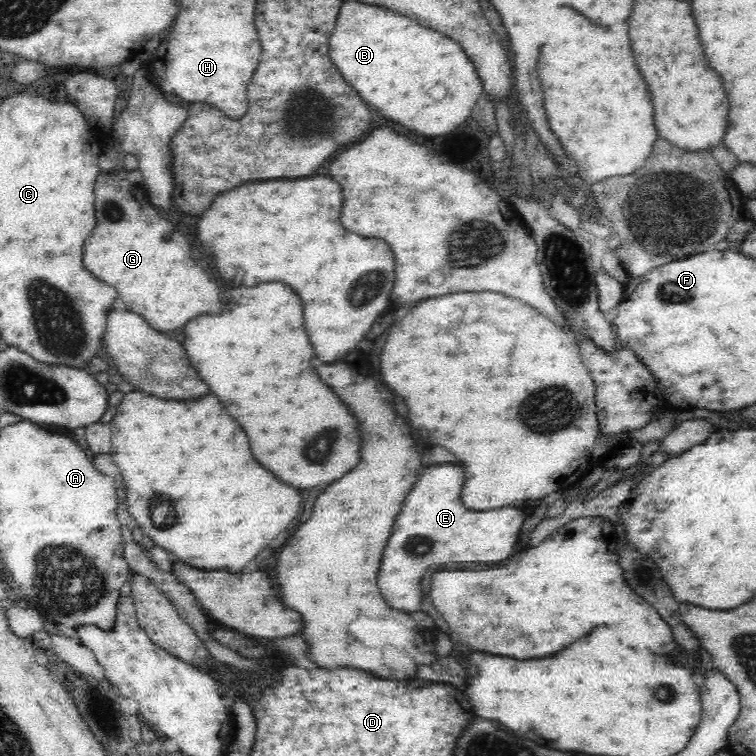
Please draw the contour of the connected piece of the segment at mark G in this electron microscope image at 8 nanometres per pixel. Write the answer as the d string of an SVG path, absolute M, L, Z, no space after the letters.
M111 171L102 172L98 176L95 188L94 208L98 222L96 222L94 232L86 242L84 264L88 264L90 272L96 276L96 279L100 278L106 284L114 286L120 292L120 296L126 296L120 300L132 312L138 312L140 316L144 316L148 320L148 324L161 333L184 326L194 316L222 312L218 284L214 280L210 280L210 276L194 262L190 244L184 240L184 236L178 234L172 228L172 224L162 218L158 209L148 204L149 201L146 199L142 186L135 186L128 179L120 179Z

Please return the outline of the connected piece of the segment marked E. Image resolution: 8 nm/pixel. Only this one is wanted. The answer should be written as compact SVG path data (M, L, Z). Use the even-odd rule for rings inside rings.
M442 462L426 470L416 482L408 502L394 524L390 542L384 550L378 586L392 608L404 612L420 610L420 578L432 564L442 562L500 562L514 552L524 514L516 508L496 508L486 512L468 510L458 498L458 484L464 480L460 466Z

